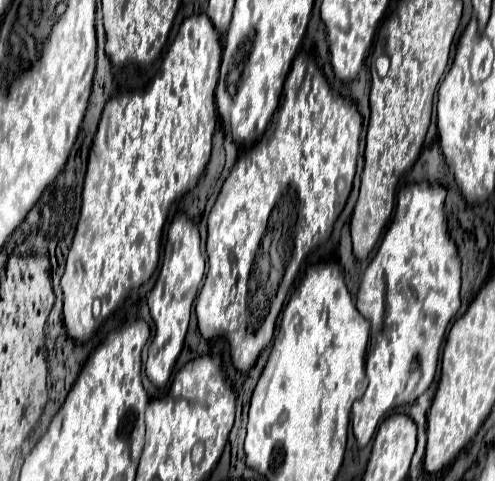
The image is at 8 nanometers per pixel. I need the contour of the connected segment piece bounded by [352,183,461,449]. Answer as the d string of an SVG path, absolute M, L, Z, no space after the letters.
M420 183L406 187L400 197L396 199L392 223L376 257L364 271L356 295L356 307L370 321L374 337L371 339L375 341L375 349L369 349L366 357L368 389L352 407L354 437L360 449L372 439L386 411L414 403L430 387L444 333L460 309L461 260L446 225L446 191L438 183Z

